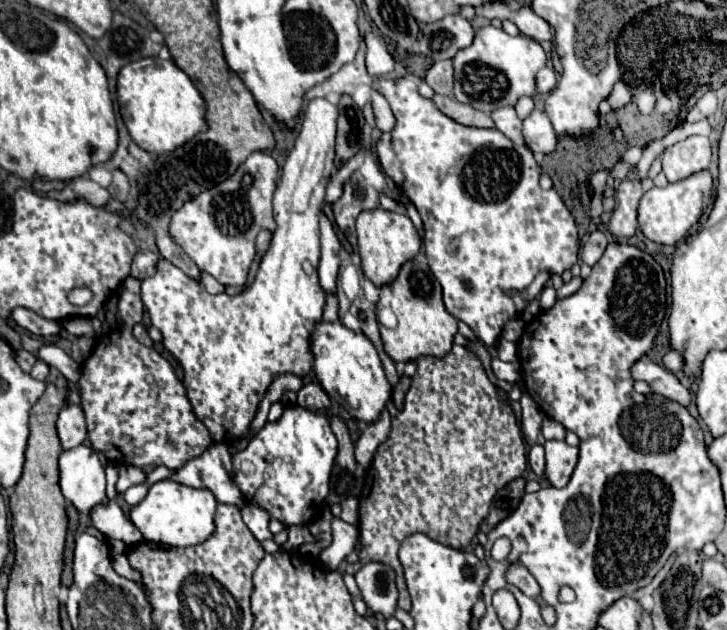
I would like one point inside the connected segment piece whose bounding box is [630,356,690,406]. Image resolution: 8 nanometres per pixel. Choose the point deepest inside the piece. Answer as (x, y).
(661, 381)

